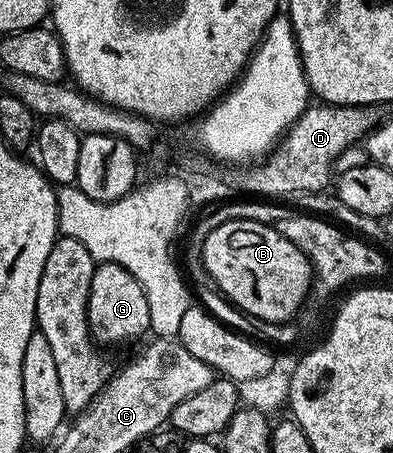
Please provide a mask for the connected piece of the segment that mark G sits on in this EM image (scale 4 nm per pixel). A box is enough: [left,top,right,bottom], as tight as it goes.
[85,263,151,345]

